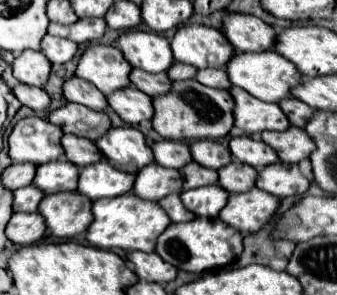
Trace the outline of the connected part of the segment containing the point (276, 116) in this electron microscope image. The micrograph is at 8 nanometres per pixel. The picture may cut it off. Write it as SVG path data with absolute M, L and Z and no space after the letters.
M232 88L230 94L234 94L236 100L234 106L236 126L242 128L246 134L264 130L286 130L290 126L286 114L280 110L278 104L258 100L242 88Z

